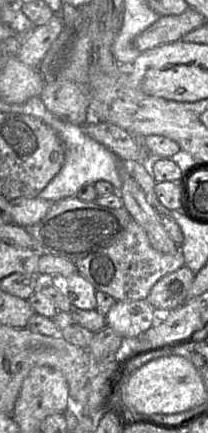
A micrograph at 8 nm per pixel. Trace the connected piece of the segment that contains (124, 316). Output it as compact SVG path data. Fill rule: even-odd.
M146 299L124 300L111 307L106 325L127 342L141 336L157 319L157 311Z

